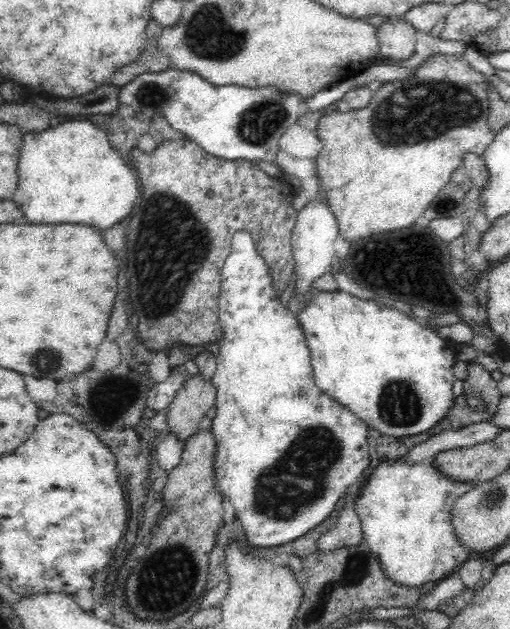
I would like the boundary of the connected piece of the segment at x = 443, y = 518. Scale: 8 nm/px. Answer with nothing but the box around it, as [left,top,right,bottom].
[355,457,476,586]

